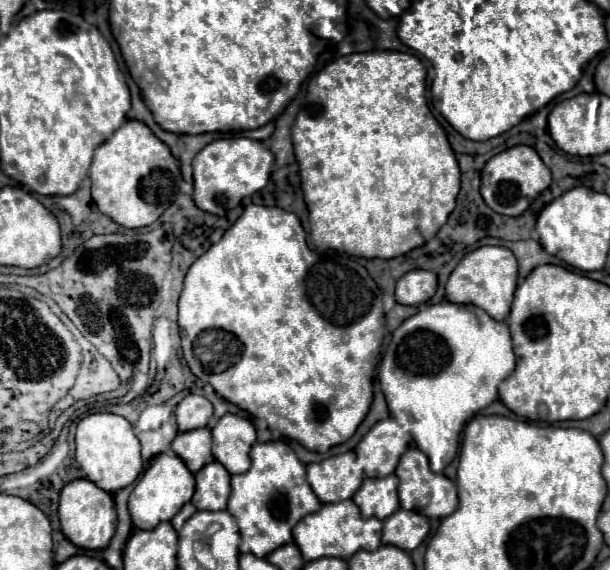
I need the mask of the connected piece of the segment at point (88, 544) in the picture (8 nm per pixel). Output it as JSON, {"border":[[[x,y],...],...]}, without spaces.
{"border":[[[72,480],[72,482],[68,482],[62,488],[58,514],[60,514],[62,532],[78,548],[86,548],[86,550],[106,548],[108,542],[110,542],[110,538],[112,538],[112,534],[114,534],[114,530],[116,530],[114,498],[108,492],[100,490],[90,480]]]}

